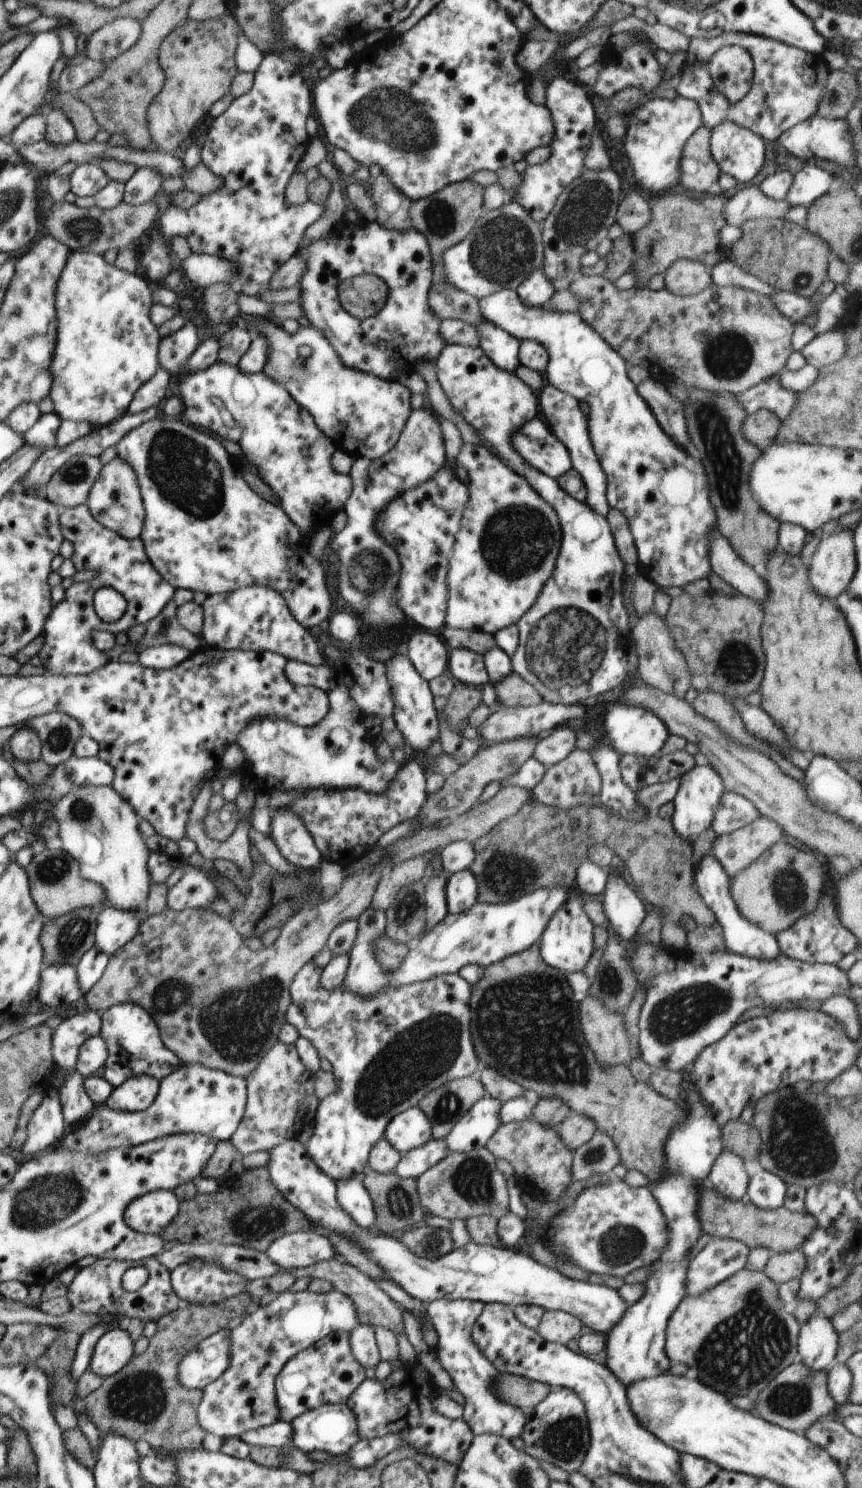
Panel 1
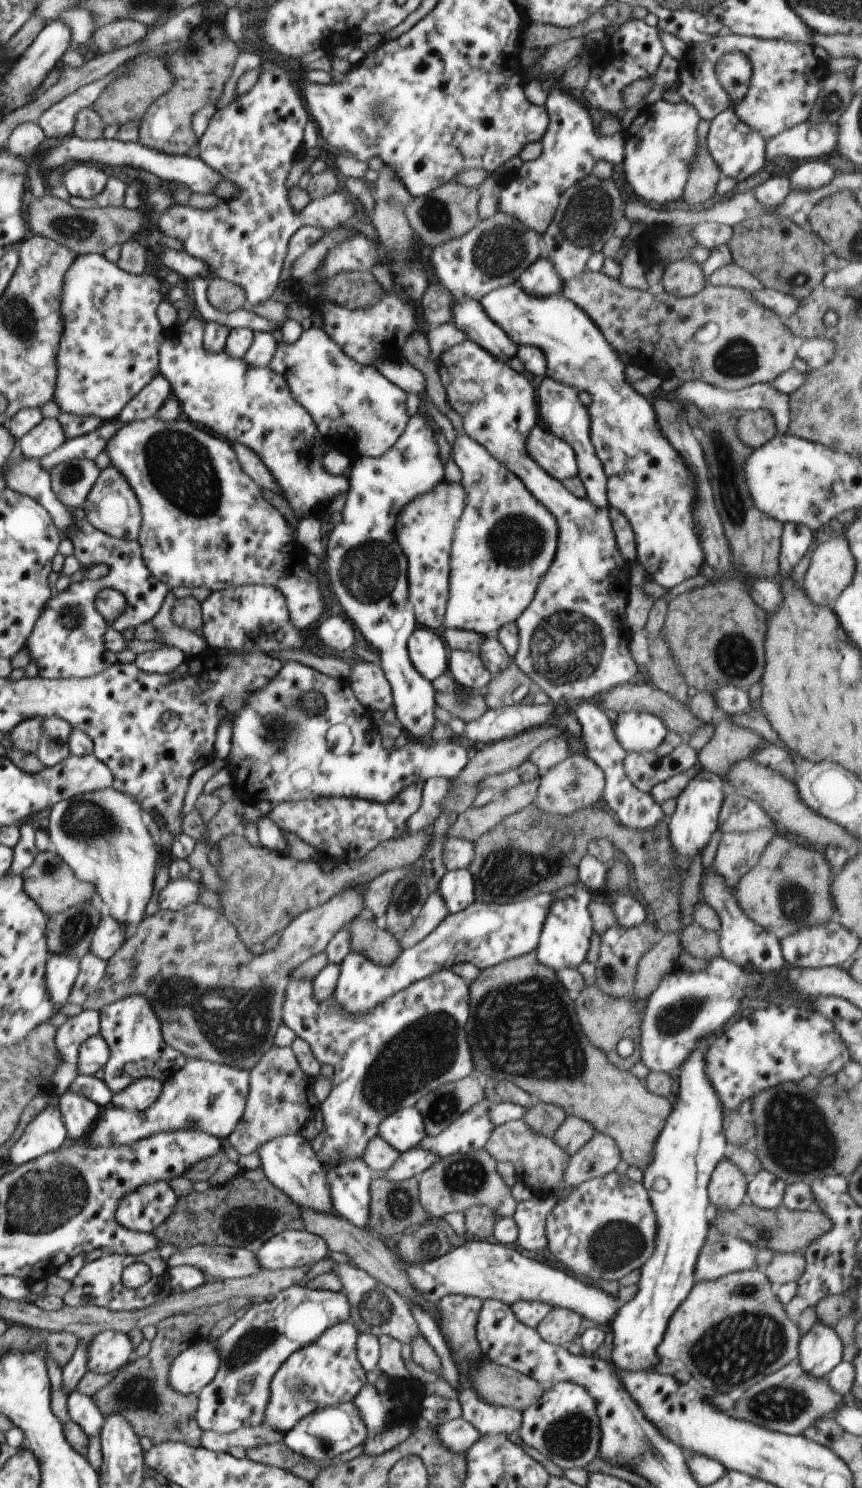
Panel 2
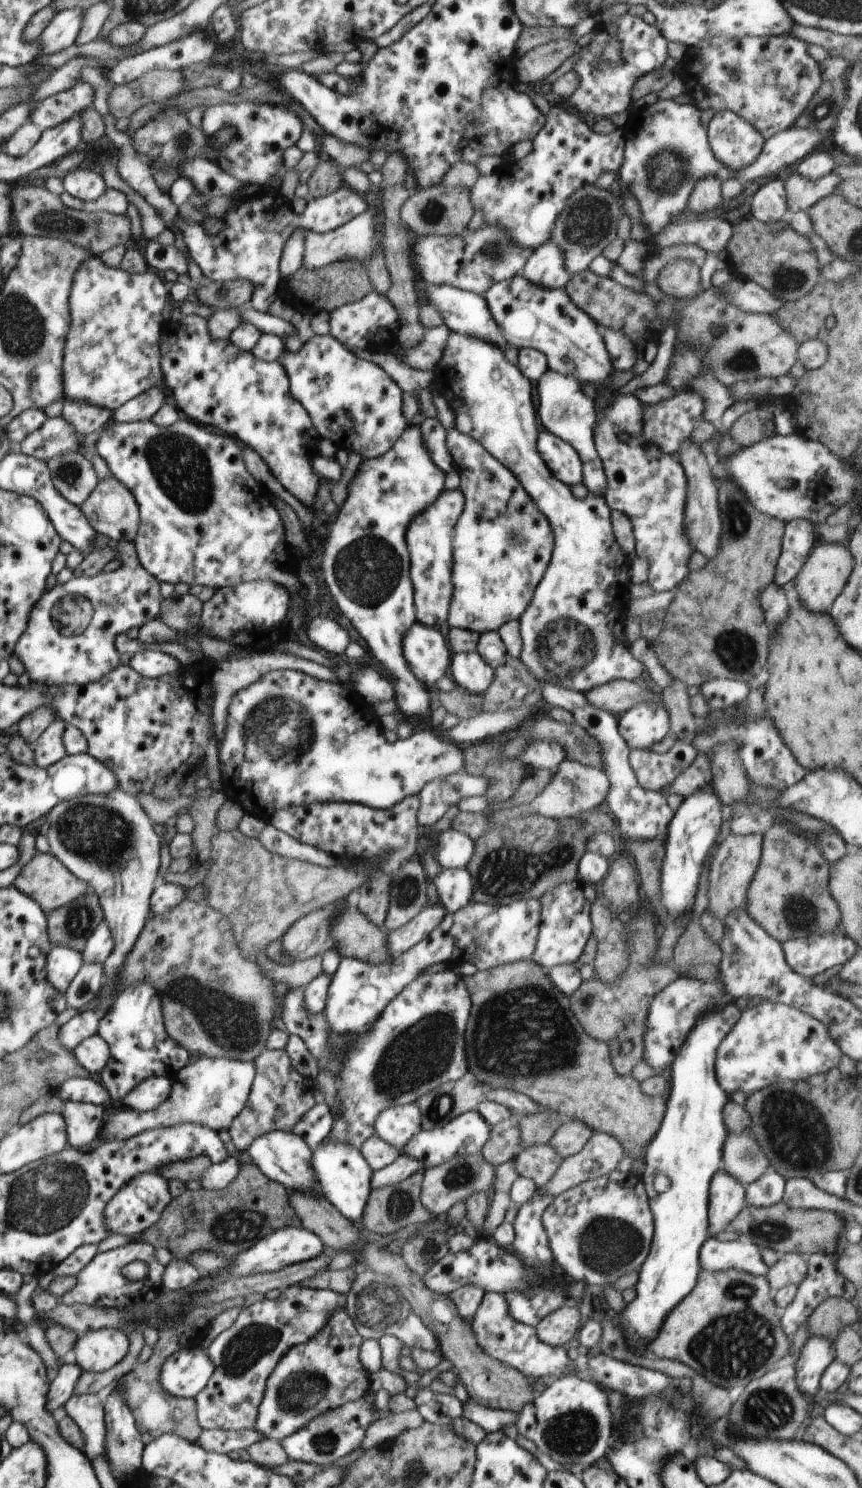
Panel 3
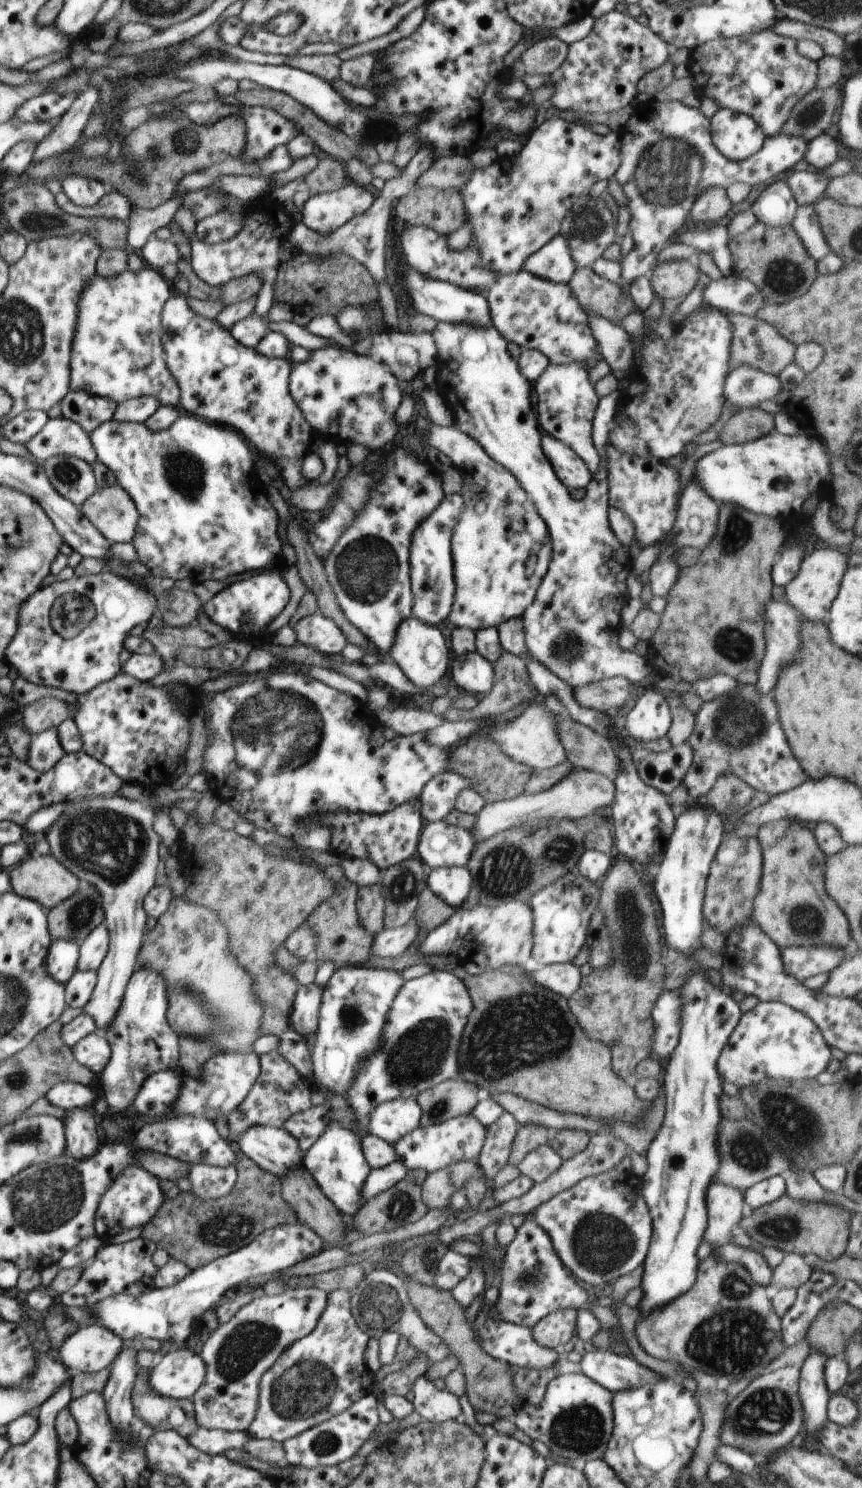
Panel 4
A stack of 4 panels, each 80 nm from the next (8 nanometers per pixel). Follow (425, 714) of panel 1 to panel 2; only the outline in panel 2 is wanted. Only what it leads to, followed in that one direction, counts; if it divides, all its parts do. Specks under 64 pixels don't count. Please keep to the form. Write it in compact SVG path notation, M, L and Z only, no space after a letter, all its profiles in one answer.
M419 413L414 414L409 418L404 433L389 452L377 458L360 458L352 464L348 498L342 510L342 520L329 535L328 542L324 544L326 545L326 559L324 558L327 561L326 575L329 577L332 591L336 594L336 601L353 627L360 631L366 641L376 648L376 654L380 655L382 662L380 666L392 690L393 708L398 725L412 739L429 739L436 724L434 716L436 692L432 684L418 674L409 661L407 641L418 627L418 622L414 617L414 606L408 600L408 558L394 536L394 526L398 524L398 514L402 514L402 510L414 498L434 492L434 488L445 480L438 442L434 436L435 430L429 424L430 420L431 418L422 417Z

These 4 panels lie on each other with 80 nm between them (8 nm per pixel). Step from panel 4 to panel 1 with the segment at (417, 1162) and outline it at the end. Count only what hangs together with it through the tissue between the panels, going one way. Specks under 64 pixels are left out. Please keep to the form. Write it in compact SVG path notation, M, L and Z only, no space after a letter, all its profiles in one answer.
M488 1094L478 1100L444 1138L448 1152L464 1153L486 1147L488 1140L501 1126L498 1116L500 1106L500 1100Z

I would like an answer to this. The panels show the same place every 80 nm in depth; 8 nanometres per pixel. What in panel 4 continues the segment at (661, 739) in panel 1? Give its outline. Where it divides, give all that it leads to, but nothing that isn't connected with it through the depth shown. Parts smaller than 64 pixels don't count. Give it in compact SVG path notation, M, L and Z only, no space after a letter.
M646 689L627 708L623 728L632 741L645 743L666 737L671 722L666 696Z

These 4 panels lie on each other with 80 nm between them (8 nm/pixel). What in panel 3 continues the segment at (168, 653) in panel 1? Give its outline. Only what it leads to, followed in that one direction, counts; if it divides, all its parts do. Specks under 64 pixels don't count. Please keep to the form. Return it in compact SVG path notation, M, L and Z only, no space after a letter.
M150 650L134 653L129 665L142 676L152 678L171 675L180 668L179 660L171 654Z

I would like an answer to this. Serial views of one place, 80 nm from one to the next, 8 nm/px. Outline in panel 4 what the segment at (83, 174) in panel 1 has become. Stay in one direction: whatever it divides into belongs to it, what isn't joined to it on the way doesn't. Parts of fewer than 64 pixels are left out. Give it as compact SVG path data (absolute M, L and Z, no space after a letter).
M68 175L61 185L62 192L81 207L93 207L110 190L102 181L82 175Z

